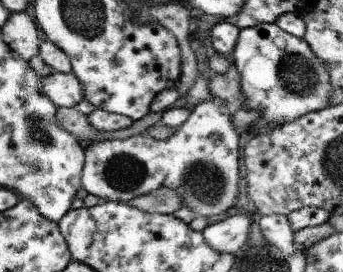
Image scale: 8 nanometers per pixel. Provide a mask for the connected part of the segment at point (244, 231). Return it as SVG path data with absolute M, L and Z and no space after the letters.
M245 211L236 212L237 214L225 220L208 224L202 230L206 243L213 250L233 254L246 243L251 227L251 215Z

